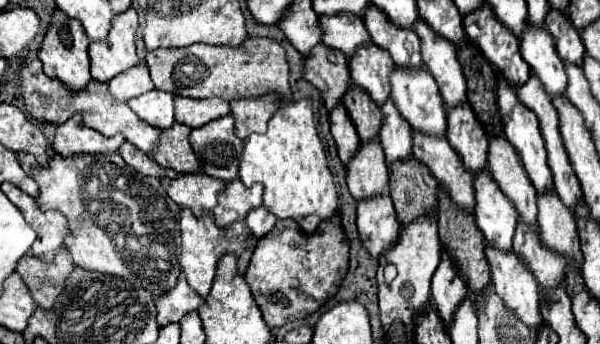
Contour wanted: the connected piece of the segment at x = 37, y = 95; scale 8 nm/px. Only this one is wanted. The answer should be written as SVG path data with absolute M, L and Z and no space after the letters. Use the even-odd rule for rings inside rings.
M30 58L26 60L28 64L24 64L18 72L20 76L20 90L22 90L22 98L26 104L26 110L32 114L32 118L36 118L38 122L50 122L50 124L64 124L68 118L72 118L76 112L82 114L82 122L98 132L102 132L104 136L114 136L114 134L124 134L124 138L128 142L132 142L138 150L146 152L148 156L152 156L152 150L158 142L158 128L150 128L150 124L146 124L144 120L138 120L138 116L128 108L128 104L118 104L114 100L114 96L110 96L108 84L98 84L96 80L90 80L90 84L82 90L82 92L74 92L70 88L66 88L66 84L62 84L60 80L48 78L42 70L42 62L38 58Z

